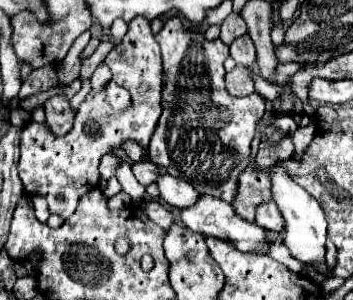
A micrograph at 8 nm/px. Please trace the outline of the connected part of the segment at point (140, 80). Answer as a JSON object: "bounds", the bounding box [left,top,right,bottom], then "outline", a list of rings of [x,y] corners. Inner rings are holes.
{"bounds":[17,17,163,219],"outline":[[[135,17],[129,23],[129,31],[105,57],[113,81],[131,93],[133,111],[109,111],[103,91],[89,94],[77,109],[75,127],[65,137],[57,137],[49,131],[45,123],[27,121],[21,133],[21,159],[17,165],[19,179],[23,183],[23,193],[29,197],[41,195],[47,199],[49,213],[63,219],[73,215],[81,195],[99,185],[99,161],[105,153],[121,149],[121,143],[133,139],[141,147],[149,145],[157,119],[161,115],[161,89],[163,89],[163,65],[159,45],[151,33],[151,23],[143,17]],[[63,195],[63,201],[55,199]]]}

